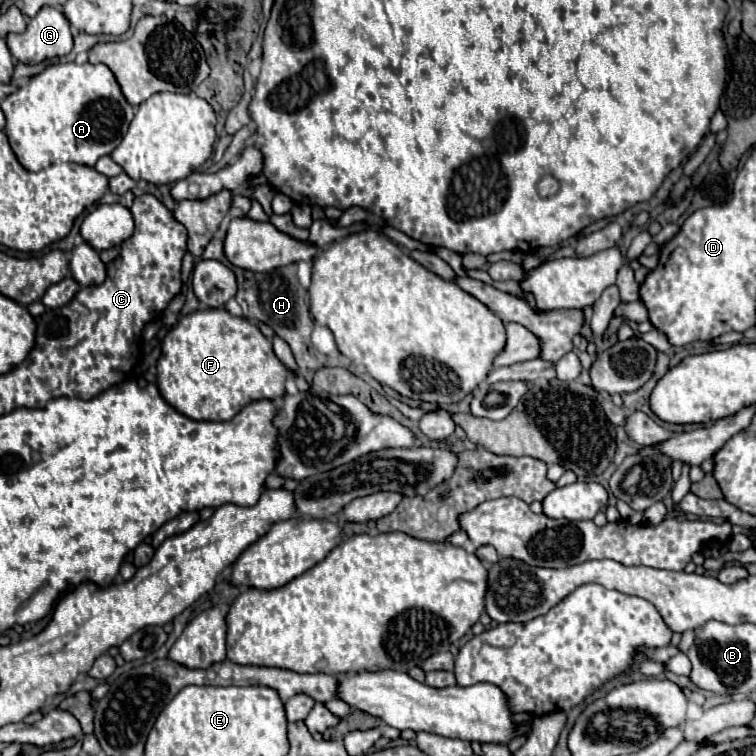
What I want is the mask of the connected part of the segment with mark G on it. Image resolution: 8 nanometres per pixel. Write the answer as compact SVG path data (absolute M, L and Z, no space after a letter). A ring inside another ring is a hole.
M44 6L22 34L6 38L12 56L22 64L40 64L48 58L66 56L72 50L72 34L66 16L52 6Z

